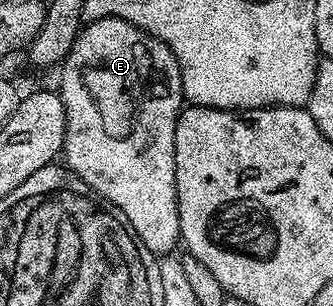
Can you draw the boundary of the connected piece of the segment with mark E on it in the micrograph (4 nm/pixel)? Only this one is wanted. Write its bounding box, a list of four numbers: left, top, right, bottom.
[60,19,184,257]

